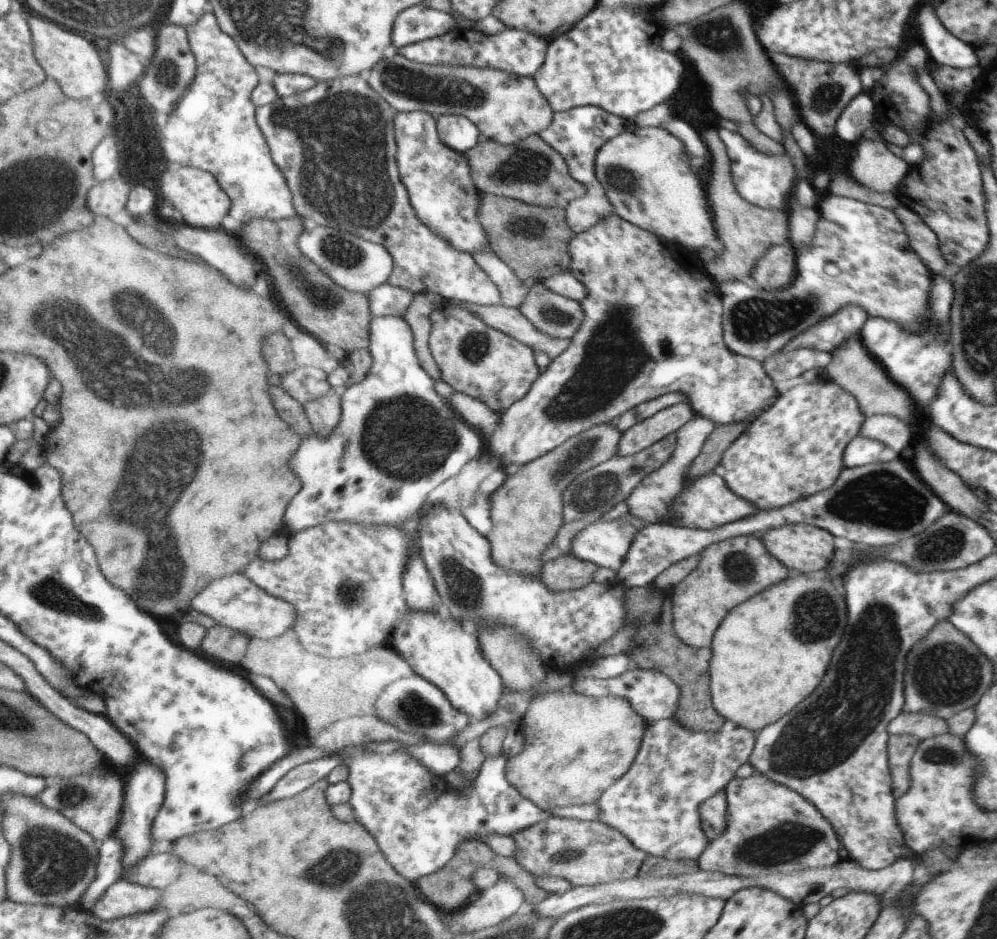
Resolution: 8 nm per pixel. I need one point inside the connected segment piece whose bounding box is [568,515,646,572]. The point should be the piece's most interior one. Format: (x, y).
(606, 544)

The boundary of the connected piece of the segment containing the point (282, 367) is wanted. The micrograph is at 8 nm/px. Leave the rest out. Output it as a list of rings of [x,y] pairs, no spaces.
[[[274,334],[268,344],[264,346],[264,356],[268,358],[270,362],[270,368],[272,368],[272,382],[274,384],[282,384],[282,378],[280,374],[290,374],[294,370],[298,370],[298,365],[294,358],[294,352],[288,338],[282,334]]]

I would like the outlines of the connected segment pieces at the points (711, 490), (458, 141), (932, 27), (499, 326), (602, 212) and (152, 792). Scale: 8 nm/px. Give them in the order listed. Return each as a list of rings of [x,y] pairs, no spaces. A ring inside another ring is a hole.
[[[686,470],[684,474],[684,482],[682,482],[682,490],[680,494],[672,500],[672,504],[668,506],[667,518],[674,516],[674,520],[669,522],[670,525],[682,528],[694,528],[705,530],[707,534],[720,526],[729,525],[744,518],[753,516],[757,511],[752,502],[738,498],[738,495],[726,486],[724,477],[720,472],[710,472],[706,476],[700,478],[690,478],[690,471]]]
[[[444,114],[438,118],[438,130],[442,143],[456,150],[466,153],[474,148],[480,140],[481,130],[468,118],[461,115]]]
[[[922,2],[917,18],[923,46],[928,50],[931,62],[958,70],[980,66],[975,50],[955,38],[940,24],[932,2]]]
[[[451,300],[450,304],[470,308],[489,326],[496,328],[498,331],[504,331],[506,335],[510,335],[514,340],[522,342],[524,346],[528,346],[533,352],[545,353],[550,359],[564,353],[572,340],[552,338],[552,336],[536,330],[536,326],[522,312],[504,304],[500,306],[476,306],[476,304],[470,304],[470,302],[455,300]]]
[[[584,196],[578,198],[565,211],[565,223],[574,234],[586,232],[608,216],[618,216],[609,196]]]
[[[138,756],[138,762],[128,772],[130,774],[126,778],[130,782],[127,786],[124,816],[122,816],[118,832],[114,835],[126,842],[126,854],[128,854],[126,862],[124,862],[126,873],[130,872],[132,868],[136,868],[140,862],[144,862],[149,855],[152,855],[152,848],[157,843],[152,836],[152,828],[157,822],[158,810],[162,808],[164,798],[166,798],[166,778],[158,766],[154,766],[150,762],[142,762],[142,756]]]

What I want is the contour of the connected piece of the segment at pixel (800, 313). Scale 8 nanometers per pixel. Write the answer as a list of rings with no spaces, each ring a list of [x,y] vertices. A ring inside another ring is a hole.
[[[820,204],[820,220],[816,222],[818,230],[816,230],[816,238],[812,240],[812,254],[802,254],[801,252],[797,255],[797,277],[794,281],[786,286],[786,289],[781,290],[756,290],[756,288],[750,288],[748,283],[742,280],[742,282],[736,280],[730,280],[730,282],[724,282],[718,286],[721,291],[722,302],[724,303],[724,308],[726,308],[726,340],[725,344],[732,350],[735,354],[740,354],[741,356],[746,356],[747,358],[754,358],[758,361],[764,362],[766,358],[770,355],[774,355],[777,351],[785,349],[786,345],[789,345],[791,341],[798,334],[802,334],[802,331],[810,330],[814,324],[818,324],[820,320],[824,318],[830,318],[832,314],[836,314],[838,310],[842,310],[844,306],[848,304],[858,304],[862,306],[870,316],[882,316],[886,314],[886,318],[898,318],[898,322],[906,322],[906,326],[918,326],[922,324],[922,318],[928,314],[928,300],[930,300],[930,290],[932,290],[932,284],[930,284],[930,270],[924,266],[924,262],[918,258],[918,254],[910,248],[910,238],[906,238],[906,225],[902,228],[902,220],[898,218],[898,214],[894,216],[894,212],[890,210],[884,210],[884,208],[878,208],[878,206],[866,206],[866,204],[854,204],[856,210],[848,210],[848,212],[858,212],[858,220],[830,220],[830,206],[822,206]]]

